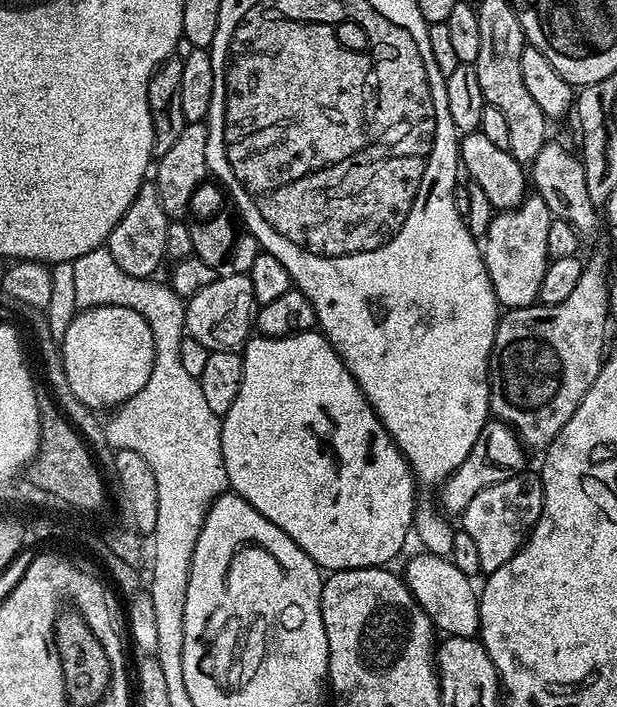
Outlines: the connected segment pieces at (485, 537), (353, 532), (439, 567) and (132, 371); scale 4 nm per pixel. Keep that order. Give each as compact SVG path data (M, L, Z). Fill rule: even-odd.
M517 474L498 482L494 486L486 486L479 494L470 498L470 506L466 506L462 517L462 529L474 538L478 549L481 573L487 574L498 570L516 551L524 545L526 537L538 522L544 505L544 487L539 475Z
M319 330L294 334L293 336L283 336L282 338L256 334L244 344L242 355L244 357L244 361L242 362L242 386L238 386L238 398L234 398L234 406L230 406L230 410L222 417L220 422L220 429L222 430L222 458L224 459L224 465L226 466L229 489L235 492L236 495L241 496L246 502L250 502L250 506L254 506L254 510L258 510L258 514L262 514L262 518L270 518L270 522L274 522L274 526L278 526L278 530L290 534L290 538L294 538L294 542L298 542L298 546L302 546L302 550L306 550L306 554L310 554L312 561L316 563L321 570L327 570L329 573L333 573L341 572L342 570L354 570L355 568L378 568L391 565L391 560L403 550L404 543L407 542L408 536L410 540L410 533L414 528L414 517L418 507L418 501L416 501L416 488L418 489L418 481L416 477L412 475L412 468L408 464L407 458L402 455L400 448L390 438L386 426L382 426L378 414L374 414L370 402L362 394L358 382L352 377L350 370L344 365L342 358L334 350L334 346L326 339L326 337L324 337L323 332Z
M421 551L402 571L402 579L408 585L410 594L426 610L432 619L432 627L444 636L475 637L480 630L480 601L473 581L458 570L448 556L435 556Z
M103 304L77 311L66 330L62 355L66 379L77 398L93 410L115 410L146 386L156 351L142 314L120 304Z

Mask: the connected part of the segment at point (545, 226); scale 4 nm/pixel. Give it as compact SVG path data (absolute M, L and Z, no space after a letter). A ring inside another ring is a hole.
M535 194L525 195L516 208L506 208L493 215L488 232L482 238L482 251L501 309L525 308L539 301L542 277L550 259L546 234L553 219L550 206Z

